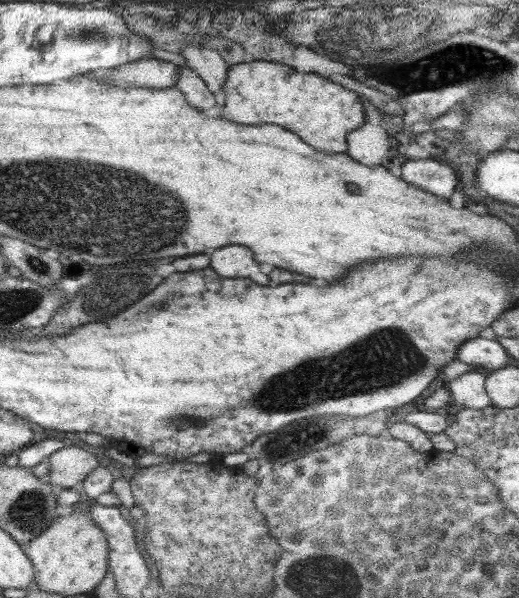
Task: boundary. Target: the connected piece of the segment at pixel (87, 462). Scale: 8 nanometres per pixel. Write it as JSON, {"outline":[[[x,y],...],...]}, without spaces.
{"outline":[[[74,444],[54,451],[47,460],[50,472],[46,476],[47,482],[62,489],[73,489],[73,485],[82,482],[95,466],[103,464],[100,457]]]}

